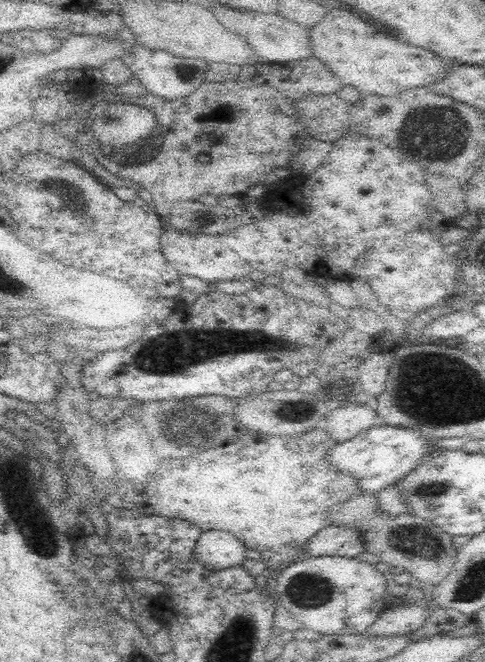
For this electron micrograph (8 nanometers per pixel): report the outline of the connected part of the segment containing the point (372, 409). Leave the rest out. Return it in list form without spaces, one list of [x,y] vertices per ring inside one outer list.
[[[351,401],[348,408],[330,408],[321,427],[332,436],[332,439],[346,442],[360,432],[368,430],[374,424],[380,424],[376,418],[376,406]]]

